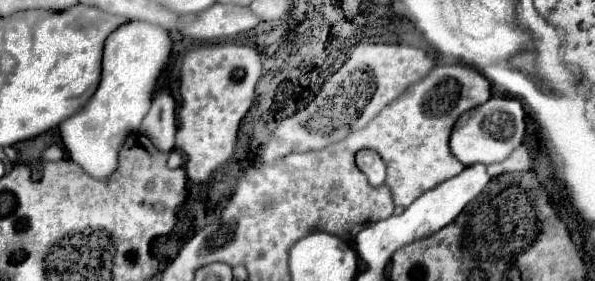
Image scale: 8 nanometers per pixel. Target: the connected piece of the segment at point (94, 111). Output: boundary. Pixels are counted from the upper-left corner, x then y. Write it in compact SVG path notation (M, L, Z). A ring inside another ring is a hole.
M127 21L105 41L103 79L87 107L59 125L69 157L95 179L107 179L117 169L117 153L131 133L139 131L159 79L171 61L173 39L169 31L147 21Z

